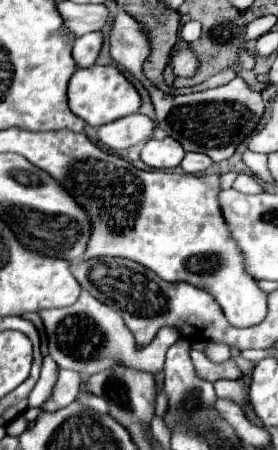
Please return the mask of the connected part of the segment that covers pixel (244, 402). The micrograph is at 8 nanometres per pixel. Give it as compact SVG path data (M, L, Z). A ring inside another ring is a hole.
M250 378L238 379L238 380L226 380L221 379L218 382L214 382L214 388L216 388L216 396L218 398L230 398L234 400L234 404L242 406L244 412L248 408L248 392L246 392L246 386L250 386Z

